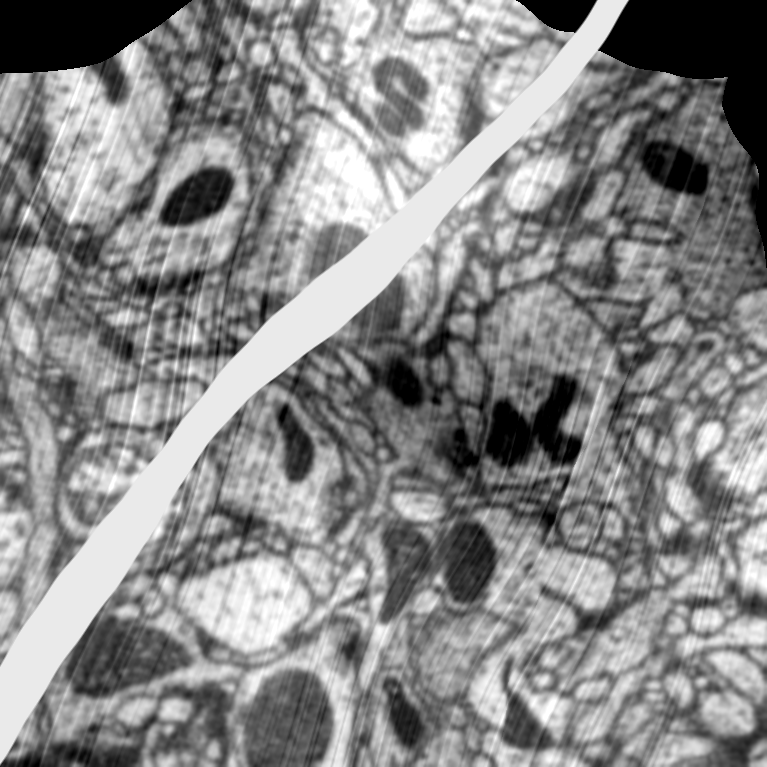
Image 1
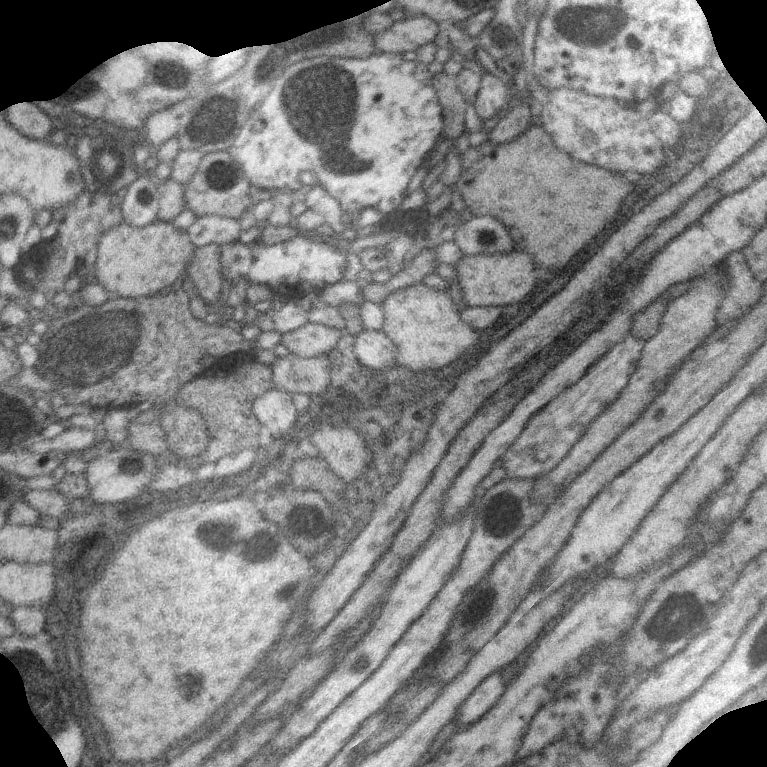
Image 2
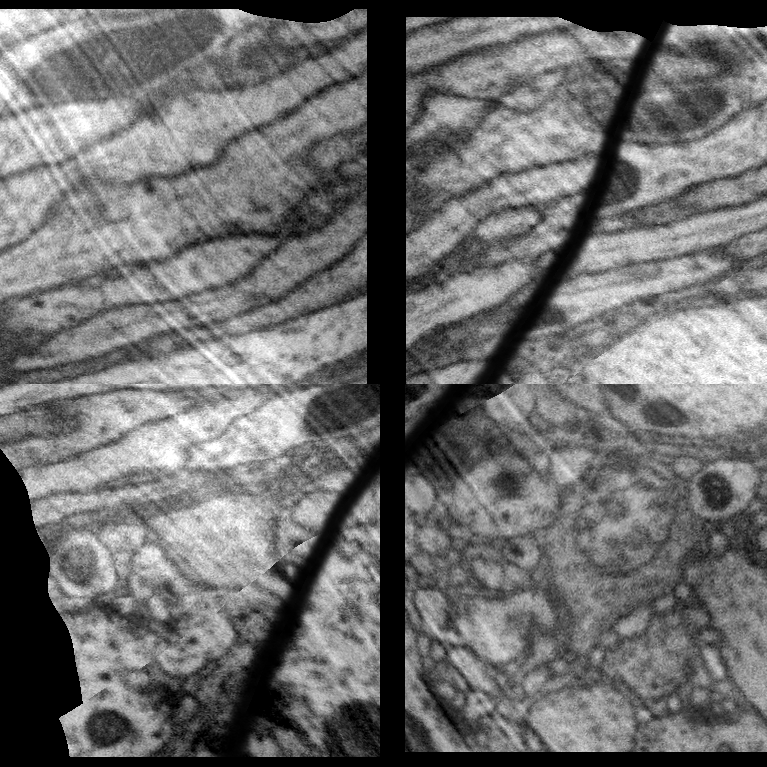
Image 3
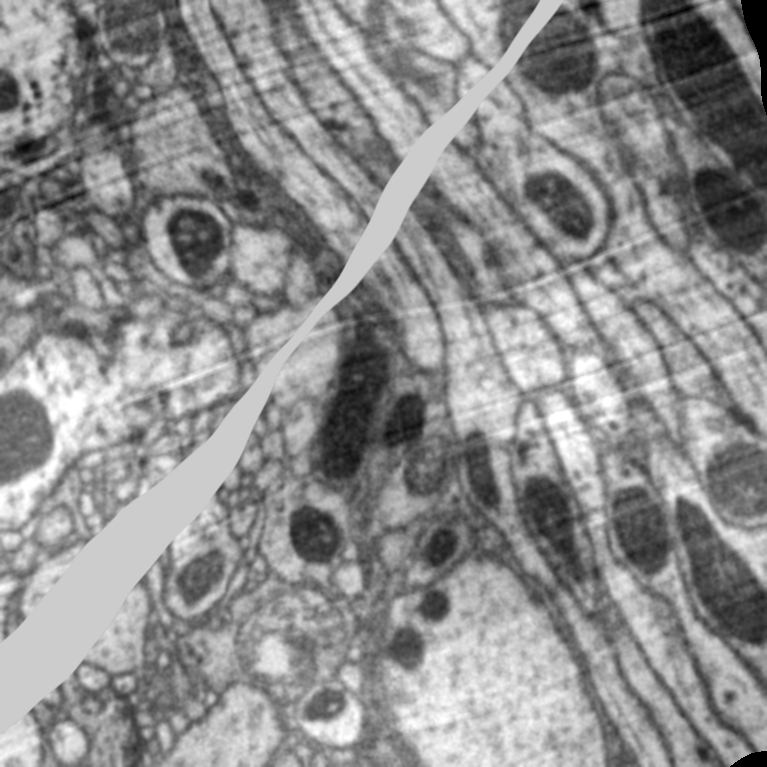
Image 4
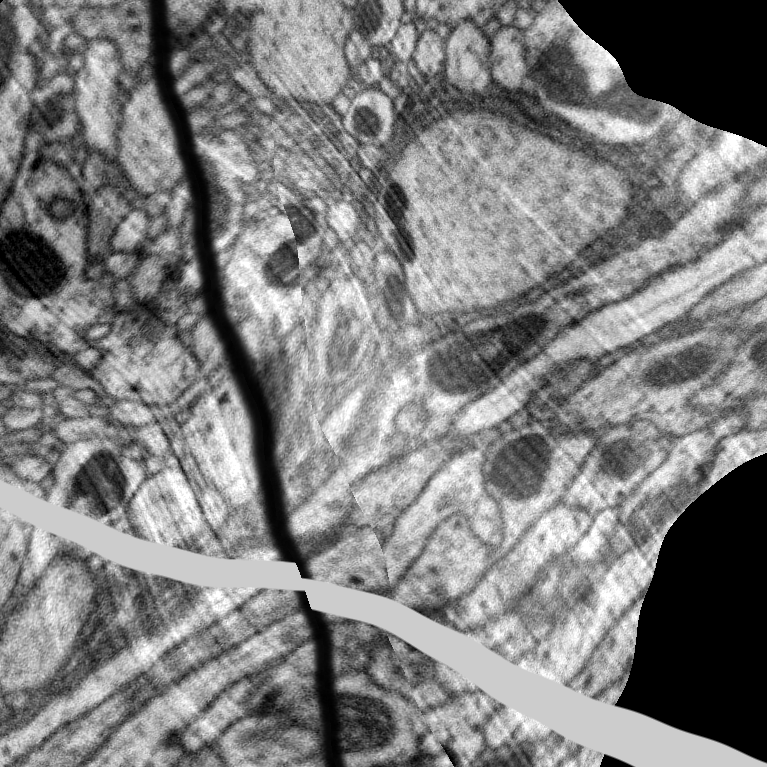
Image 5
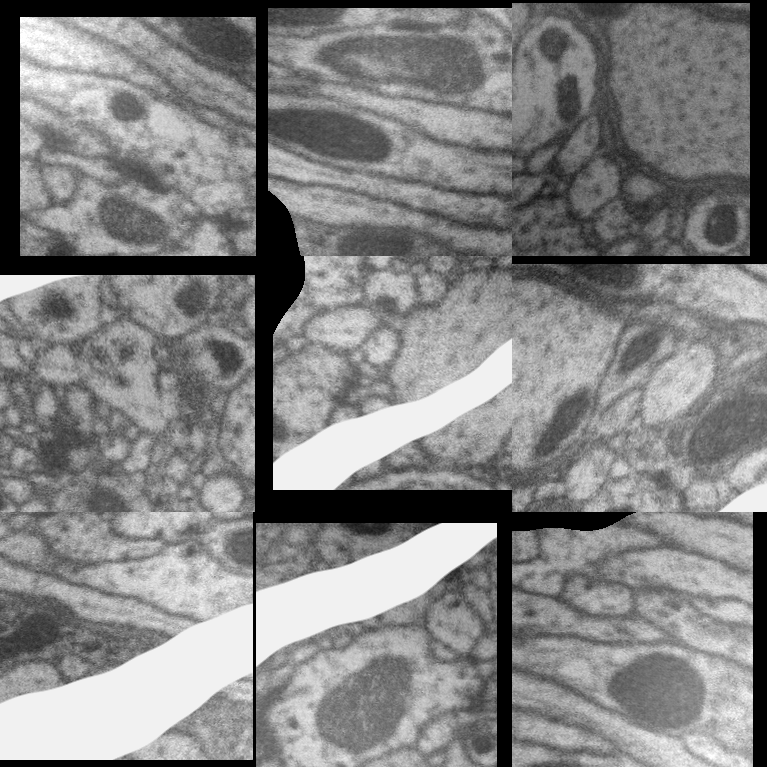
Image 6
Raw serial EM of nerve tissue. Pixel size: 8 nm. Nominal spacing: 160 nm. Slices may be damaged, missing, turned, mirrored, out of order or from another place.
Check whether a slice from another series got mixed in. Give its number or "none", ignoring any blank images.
1

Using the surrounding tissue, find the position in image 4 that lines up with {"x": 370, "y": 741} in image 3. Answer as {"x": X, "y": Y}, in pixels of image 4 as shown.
{"x": 17, "y": 429}

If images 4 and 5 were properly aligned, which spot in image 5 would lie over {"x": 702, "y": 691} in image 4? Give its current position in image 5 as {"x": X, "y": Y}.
{"x": 706, "y": 280}

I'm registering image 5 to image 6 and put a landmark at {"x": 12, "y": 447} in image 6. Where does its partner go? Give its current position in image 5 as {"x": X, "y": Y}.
{"x": 176, "y": 296}

